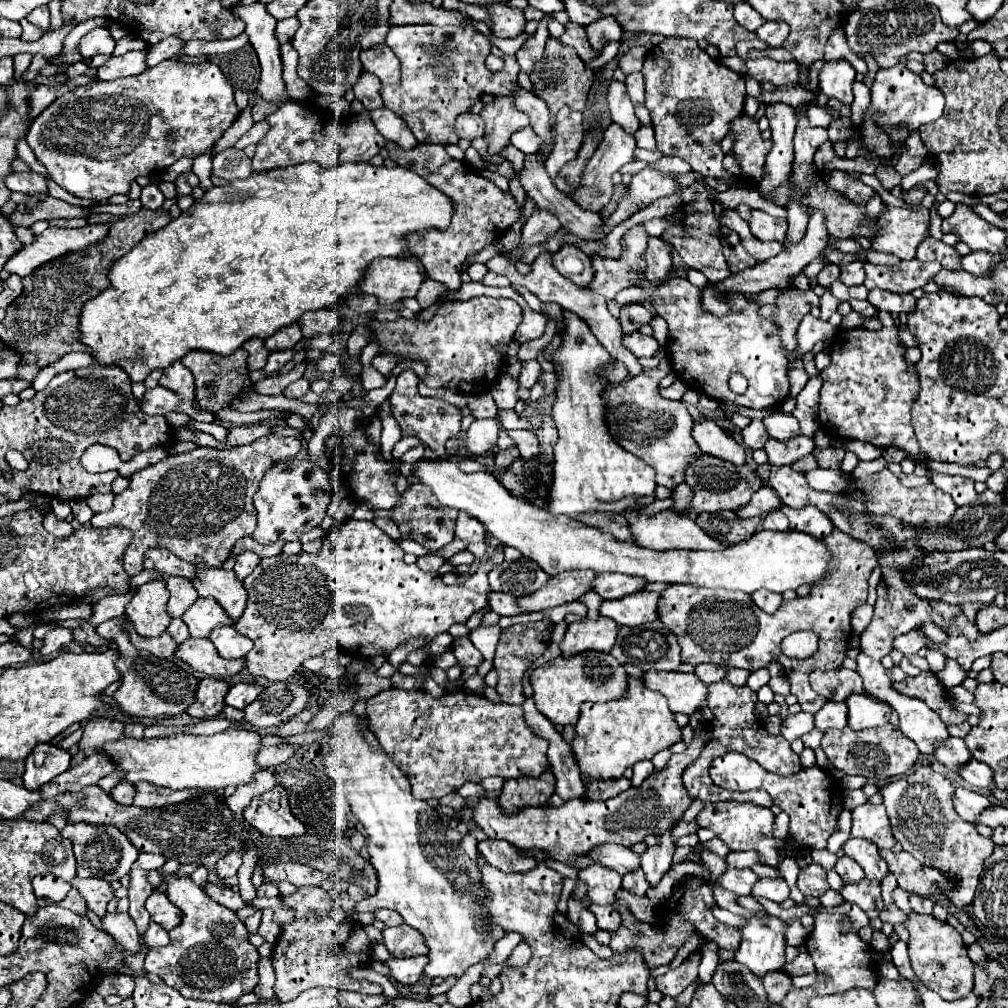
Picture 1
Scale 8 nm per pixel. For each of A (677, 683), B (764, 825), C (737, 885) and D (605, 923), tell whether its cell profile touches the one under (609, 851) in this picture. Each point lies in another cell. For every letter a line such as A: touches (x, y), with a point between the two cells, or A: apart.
A: apart
B: apart
C: apart
D: apart

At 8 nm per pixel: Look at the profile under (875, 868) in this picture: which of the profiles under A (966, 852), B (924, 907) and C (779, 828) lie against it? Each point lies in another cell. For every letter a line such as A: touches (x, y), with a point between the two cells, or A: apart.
A: apart
B: apart
C: apart

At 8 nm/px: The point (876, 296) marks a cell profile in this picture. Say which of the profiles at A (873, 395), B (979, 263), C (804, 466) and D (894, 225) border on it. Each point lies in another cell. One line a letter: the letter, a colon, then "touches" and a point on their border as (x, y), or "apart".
A: touches (888, 312)
B: apart
C: apart
D: apart

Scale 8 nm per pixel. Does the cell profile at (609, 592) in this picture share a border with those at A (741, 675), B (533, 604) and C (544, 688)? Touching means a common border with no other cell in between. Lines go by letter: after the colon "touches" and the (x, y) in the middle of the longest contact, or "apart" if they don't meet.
A: apart
B: touches (592, 581)
C: apart

